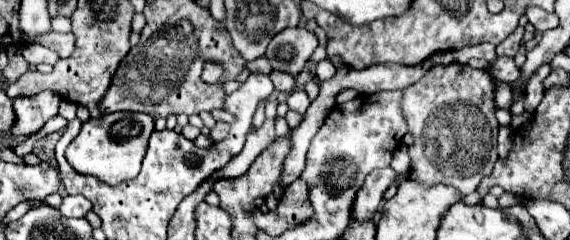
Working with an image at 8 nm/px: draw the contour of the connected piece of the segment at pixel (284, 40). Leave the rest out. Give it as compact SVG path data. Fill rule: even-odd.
M292 27L272 37L266 49L266 57L272 69L298 75L316 47L318 47L318 37L312 31L304 27Z

